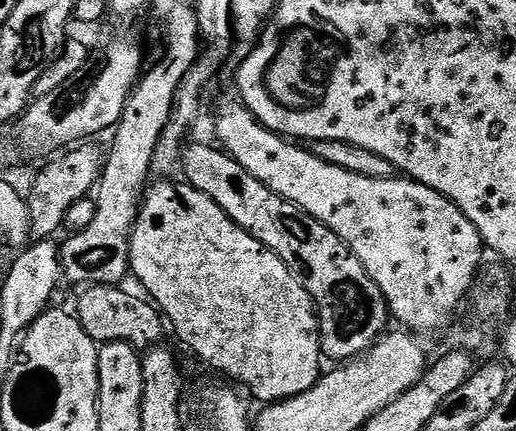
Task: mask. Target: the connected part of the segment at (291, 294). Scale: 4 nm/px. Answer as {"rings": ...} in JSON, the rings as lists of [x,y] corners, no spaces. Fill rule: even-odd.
{"rings":[[[162,178],[157,181],[159,184],[151,183],[147,187],[142,202],[138,210],[138,218],[134,222],[134,227],[130,230],[130,272],[132,276],[142,283],[141,291],[156,305],[163,317],[174,327],[174,332],[178,335],[178,340],[182,344],[187,344],[204,363],[210,368],[215,368],[218,372],[223,372],[235,385],[242,385],[260,400],[263,405],[269,406],[277,404],[279,400],[291,400],[293,396],[304,394],[304,390],[312,390],[316,382],[324,375],[324,357],[322,354],[322,337],[318,331],[318,314],[314,307],[314,299],[304,290],[304,286],[284,266],[284,262],[268,246],[264,246],[252,234],[248,234],[208,194],[200,194],[192,185],[185,182],[173,184],[175,181],[170,178]]]}

